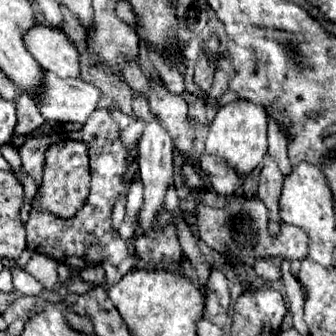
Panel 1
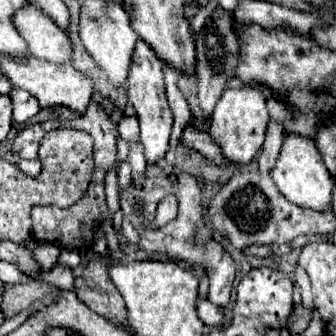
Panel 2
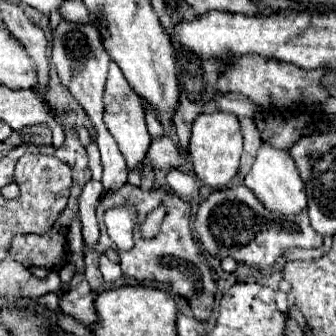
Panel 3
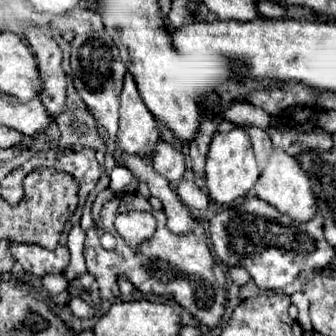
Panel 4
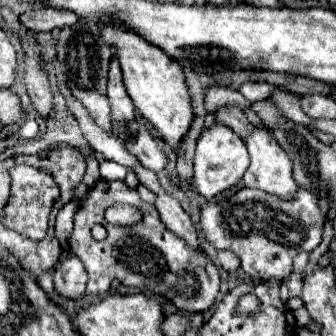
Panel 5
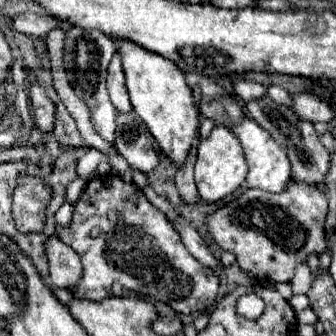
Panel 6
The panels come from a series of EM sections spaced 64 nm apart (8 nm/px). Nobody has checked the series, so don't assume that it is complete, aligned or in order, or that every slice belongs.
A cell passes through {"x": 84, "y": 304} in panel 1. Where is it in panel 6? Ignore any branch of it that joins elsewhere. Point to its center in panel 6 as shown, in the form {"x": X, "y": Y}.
{"x": 65, "y": 265}

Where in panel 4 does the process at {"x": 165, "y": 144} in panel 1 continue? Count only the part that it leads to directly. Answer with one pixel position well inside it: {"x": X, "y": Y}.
{"x": 139, "y": 135}

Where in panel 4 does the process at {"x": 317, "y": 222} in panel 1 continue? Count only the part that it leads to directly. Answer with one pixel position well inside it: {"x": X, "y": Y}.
{"x": 284, "y": 184}

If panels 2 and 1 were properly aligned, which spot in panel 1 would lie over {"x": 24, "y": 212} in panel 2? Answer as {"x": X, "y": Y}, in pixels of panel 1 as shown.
{"x": 21, "y": 224}

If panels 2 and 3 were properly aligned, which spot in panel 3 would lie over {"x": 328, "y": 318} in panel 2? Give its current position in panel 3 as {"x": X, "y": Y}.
{"x": 313, "y": 331}

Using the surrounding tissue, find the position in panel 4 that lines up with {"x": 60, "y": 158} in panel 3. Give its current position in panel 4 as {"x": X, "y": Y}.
{"x": 73, "y": 167}

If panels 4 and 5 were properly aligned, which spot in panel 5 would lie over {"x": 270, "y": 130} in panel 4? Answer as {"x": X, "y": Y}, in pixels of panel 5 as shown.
{"x": 256, "y": 117}

